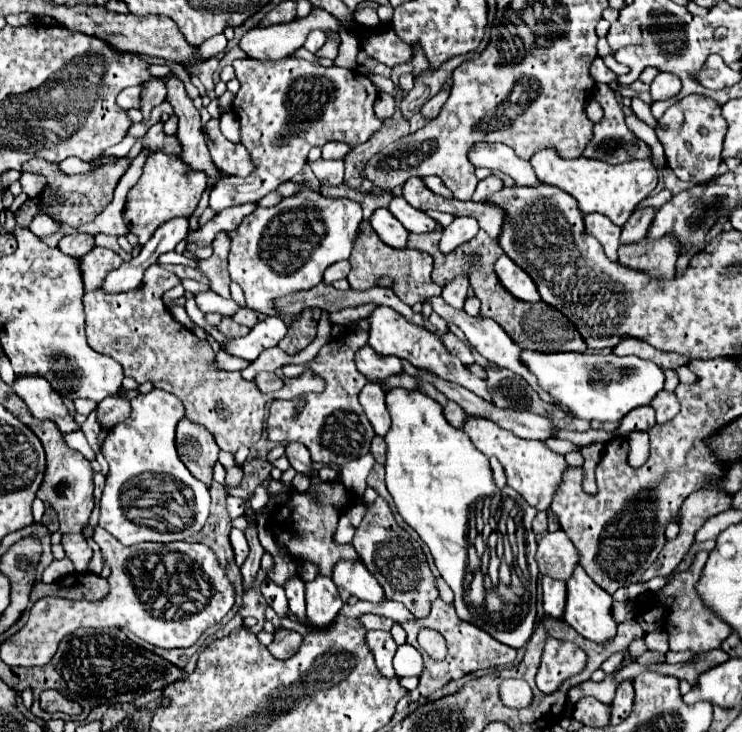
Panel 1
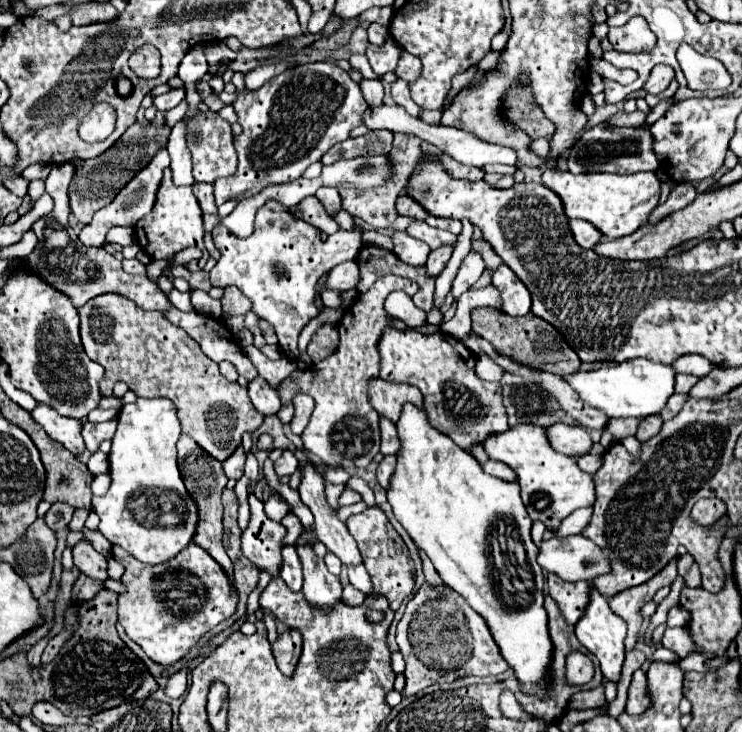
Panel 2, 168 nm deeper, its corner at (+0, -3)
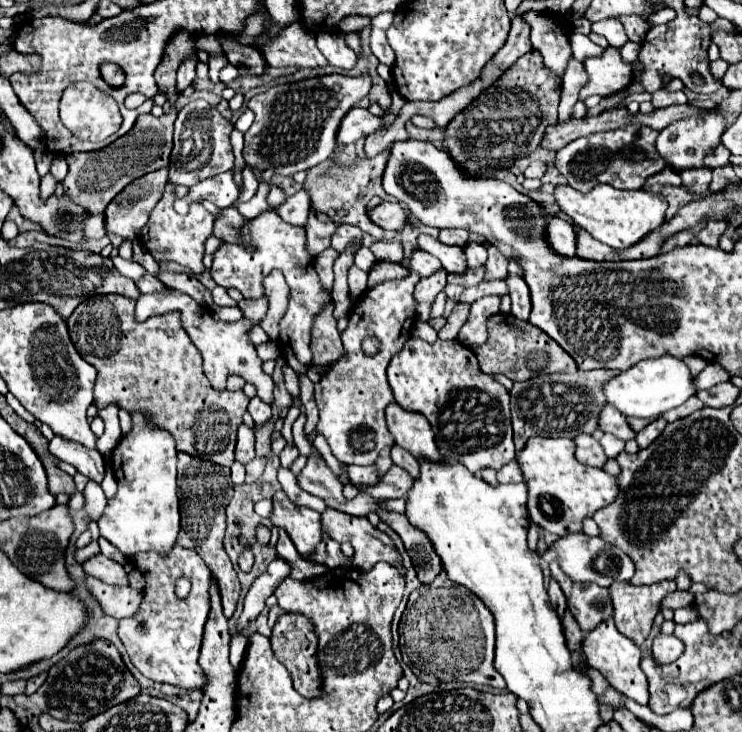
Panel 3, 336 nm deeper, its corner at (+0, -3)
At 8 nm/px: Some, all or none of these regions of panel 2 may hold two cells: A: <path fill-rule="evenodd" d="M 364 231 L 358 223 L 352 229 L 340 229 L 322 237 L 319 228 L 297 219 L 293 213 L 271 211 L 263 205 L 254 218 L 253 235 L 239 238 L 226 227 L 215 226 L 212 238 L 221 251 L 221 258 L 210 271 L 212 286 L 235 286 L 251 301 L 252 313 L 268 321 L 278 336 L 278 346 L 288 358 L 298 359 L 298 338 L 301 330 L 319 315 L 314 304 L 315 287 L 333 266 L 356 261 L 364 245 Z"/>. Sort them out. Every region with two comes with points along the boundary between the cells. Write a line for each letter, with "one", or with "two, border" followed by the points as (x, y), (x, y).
A: one

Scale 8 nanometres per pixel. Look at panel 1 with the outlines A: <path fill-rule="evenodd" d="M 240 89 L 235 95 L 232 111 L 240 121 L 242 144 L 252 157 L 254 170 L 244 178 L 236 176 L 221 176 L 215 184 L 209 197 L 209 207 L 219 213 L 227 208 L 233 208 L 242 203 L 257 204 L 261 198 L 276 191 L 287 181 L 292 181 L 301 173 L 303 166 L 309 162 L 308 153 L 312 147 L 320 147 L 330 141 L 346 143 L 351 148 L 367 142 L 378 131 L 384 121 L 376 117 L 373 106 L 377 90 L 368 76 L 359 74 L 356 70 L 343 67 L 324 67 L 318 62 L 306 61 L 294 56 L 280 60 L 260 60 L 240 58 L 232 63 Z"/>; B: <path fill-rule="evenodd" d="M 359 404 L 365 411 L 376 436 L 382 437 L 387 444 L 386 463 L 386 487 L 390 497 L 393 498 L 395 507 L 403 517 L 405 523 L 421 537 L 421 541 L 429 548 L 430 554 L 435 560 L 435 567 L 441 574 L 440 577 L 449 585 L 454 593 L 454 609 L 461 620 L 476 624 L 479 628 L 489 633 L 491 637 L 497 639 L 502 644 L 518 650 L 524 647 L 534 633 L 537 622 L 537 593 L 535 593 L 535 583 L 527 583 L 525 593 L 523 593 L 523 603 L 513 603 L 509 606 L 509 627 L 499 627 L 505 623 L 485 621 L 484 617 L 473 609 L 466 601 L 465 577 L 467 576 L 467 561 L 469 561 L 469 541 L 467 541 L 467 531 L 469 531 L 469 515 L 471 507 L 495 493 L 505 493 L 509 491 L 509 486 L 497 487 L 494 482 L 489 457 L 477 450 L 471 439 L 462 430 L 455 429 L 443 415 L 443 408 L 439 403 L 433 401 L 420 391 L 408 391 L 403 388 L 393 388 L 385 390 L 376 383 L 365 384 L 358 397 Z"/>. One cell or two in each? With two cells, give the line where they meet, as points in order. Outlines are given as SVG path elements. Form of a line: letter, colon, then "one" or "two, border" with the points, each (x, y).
A: one
B: two, border (386, 390), (385, 405), (391, 423), (385, 437)

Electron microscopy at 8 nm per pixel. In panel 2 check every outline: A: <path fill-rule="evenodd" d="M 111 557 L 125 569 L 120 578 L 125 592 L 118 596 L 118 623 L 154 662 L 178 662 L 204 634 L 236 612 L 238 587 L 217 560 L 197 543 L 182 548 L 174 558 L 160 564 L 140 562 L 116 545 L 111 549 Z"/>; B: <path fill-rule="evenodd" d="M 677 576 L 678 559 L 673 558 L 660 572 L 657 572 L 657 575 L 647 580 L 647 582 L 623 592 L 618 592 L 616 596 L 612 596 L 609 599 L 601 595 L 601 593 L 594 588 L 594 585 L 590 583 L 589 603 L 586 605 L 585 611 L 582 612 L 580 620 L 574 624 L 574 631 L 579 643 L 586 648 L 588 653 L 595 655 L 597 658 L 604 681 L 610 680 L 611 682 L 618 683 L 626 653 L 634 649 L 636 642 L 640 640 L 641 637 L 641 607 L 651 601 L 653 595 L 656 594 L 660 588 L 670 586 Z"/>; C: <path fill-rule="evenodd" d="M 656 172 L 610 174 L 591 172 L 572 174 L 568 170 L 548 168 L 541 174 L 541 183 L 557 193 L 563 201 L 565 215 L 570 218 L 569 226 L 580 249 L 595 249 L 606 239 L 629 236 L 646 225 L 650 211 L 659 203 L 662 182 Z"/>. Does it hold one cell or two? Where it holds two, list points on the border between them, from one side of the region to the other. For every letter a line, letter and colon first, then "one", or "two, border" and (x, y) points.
A: one
B: two, border (608, 599), (610, 607), (626, 624), (627, 628), (623, 640), (626, 652)
C: two, border (570, 219), (585, 219), (592, 223), (604, 238)

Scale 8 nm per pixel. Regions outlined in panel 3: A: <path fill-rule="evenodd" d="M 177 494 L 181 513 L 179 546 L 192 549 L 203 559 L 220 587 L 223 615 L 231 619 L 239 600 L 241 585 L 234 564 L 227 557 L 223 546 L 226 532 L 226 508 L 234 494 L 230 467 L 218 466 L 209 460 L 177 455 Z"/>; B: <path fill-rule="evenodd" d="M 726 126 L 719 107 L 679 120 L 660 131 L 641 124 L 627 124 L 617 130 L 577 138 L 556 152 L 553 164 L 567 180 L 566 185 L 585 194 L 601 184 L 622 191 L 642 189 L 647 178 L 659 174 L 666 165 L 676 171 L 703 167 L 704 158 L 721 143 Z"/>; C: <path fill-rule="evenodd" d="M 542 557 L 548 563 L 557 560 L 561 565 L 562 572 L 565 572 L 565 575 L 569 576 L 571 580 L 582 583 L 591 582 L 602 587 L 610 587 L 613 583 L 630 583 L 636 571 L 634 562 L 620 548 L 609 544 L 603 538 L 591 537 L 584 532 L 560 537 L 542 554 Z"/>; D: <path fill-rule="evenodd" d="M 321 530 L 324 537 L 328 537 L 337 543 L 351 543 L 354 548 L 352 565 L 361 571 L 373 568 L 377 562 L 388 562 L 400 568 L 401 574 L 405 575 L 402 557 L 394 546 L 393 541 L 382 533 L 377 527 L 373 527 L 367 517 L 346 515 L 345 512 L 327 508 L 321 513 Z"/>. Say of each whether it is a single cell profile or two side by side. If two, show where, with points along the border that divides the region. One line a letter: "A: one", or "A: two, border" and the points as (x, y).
A: one
B: two, border (659, 131), (655, 140), (655, 146), (666, 164)
C: one
D: one

